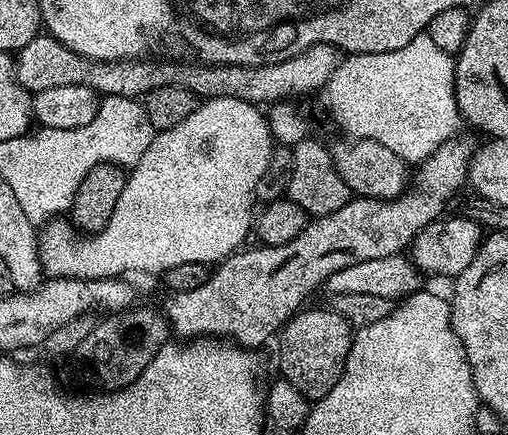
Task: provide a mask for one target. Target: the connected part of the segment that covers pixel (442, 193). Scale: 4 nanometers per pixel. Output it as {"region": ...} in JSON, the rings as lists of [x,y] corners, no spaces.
{"region":[[[451,140],[446,142],[432,156],[428,156],[417,167],[418,175],[413,175],[412,188],[398,198],[360,198],[351,197],[350,201],[331,214],[323,214],[307,221],[304,232],[296,236],[296,240],[288,240],[283,246],[255,245],[255,250],[239,249],[228,258],[223,258],[220,265],[211,273],[200,288],[192,288],[192,292],[180,292],[170,296],[164,305],[164,313],[170,329],[182,340],[229,340],[233,345],[243,348],[259,348],[270,337],[281,331],[282,327],[303,309],[306,297],[314,289],[325,287],[328,276],[349,268],[352,264],[360,264],[360,260],[376,260],[384,256],[403,253],[429,222],[437,222],[443,217],[446,201],[467,185],[467,174],[472,153],[472,146],[466,142]]]}

